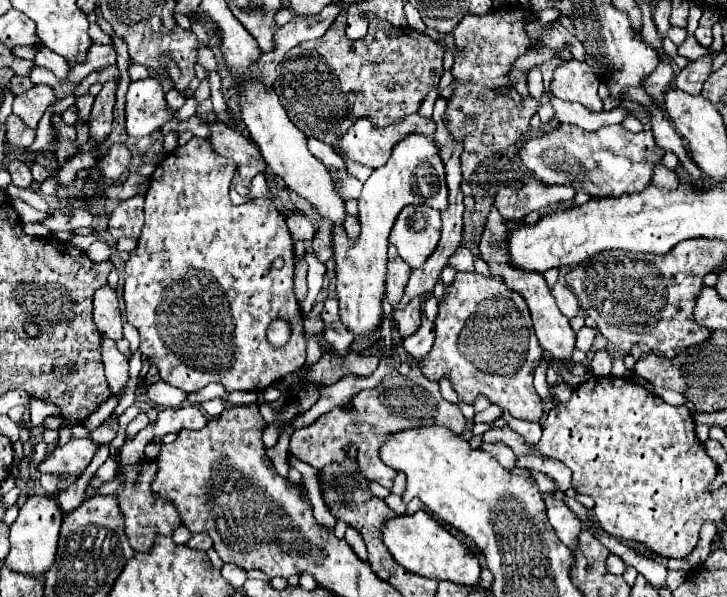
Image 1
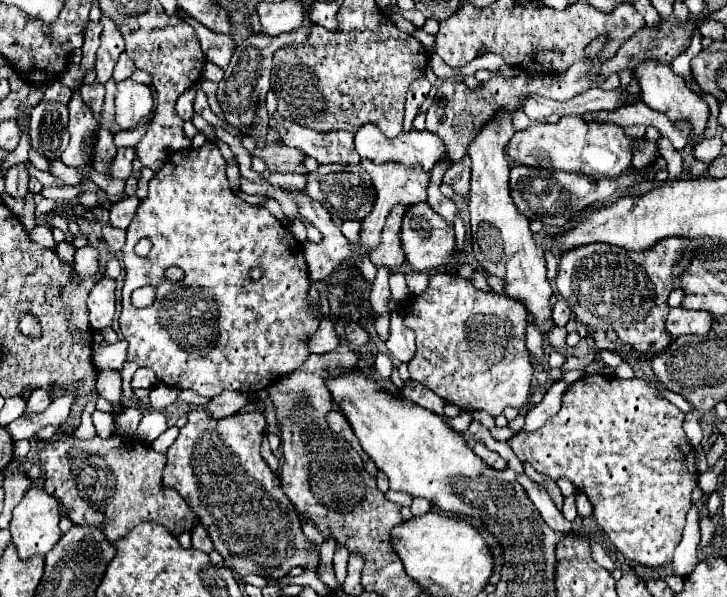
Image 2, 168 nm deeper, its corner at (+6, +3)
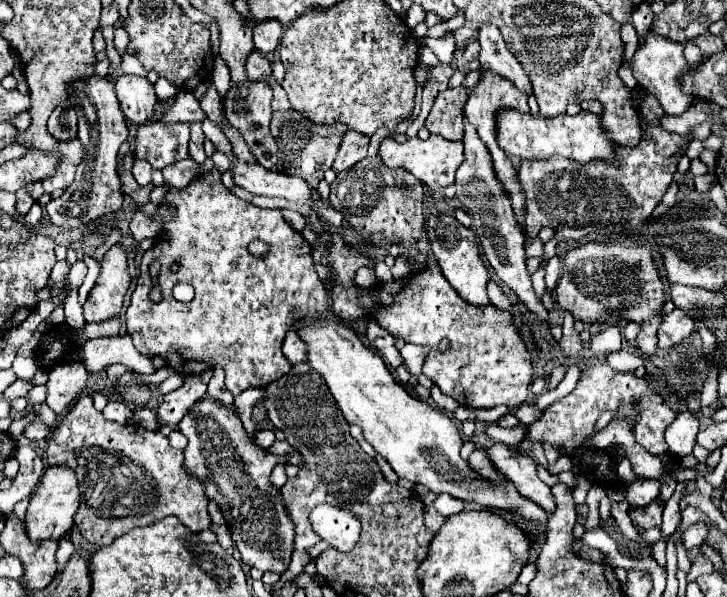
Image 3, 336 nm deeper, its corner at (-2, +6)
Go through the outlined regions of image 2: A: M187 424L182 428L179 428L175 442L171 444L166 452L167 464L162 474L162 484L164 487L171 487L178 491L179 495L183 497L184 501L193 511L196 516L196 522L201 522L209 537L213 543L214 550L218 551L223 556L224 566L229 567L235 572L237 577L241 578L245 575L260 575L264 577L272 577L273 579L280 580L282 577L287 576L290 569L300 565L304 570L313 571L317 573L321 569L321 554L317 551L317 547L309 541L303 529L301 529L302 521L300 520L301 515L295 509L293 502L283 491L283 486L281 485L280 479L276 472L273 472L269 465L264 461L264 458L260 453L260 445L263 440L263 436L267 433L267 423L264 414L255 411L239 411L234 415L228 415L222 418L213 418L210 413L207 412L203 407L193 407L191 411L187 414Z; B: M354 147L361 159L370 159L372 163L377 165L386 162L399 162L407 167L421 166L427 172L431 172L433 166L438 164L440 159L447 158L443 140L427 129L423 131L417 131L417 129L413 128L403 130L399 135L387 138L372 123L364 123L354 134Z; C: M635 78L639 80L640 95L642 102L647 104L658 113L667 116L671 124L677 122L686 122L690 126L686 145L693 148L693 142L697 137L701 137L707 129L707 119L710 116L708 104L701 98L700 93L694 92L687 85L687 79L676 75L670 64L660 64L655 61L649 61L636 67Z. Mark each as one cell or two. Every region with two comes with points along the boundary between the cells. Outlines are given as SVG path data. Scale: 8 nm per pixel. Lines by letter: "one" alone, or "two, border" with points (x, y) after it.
A: one
B: one
C: one

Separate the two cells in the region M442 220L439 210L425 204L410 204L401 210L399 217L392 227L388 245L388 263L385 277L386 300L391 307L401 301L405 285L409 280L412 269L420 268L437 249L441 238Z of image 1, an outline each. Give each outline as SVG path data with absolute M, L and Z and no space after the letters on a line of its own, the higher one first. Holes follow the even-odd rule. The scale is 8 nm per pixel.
M410 204L399 213L388 241L411 269L417 269L437 249L441 231L439 210L425 204Z
M393 244L388 245L385 293L386 300L391 307L395 307L401 301L411 272L411 267L399 256L395 246Z

